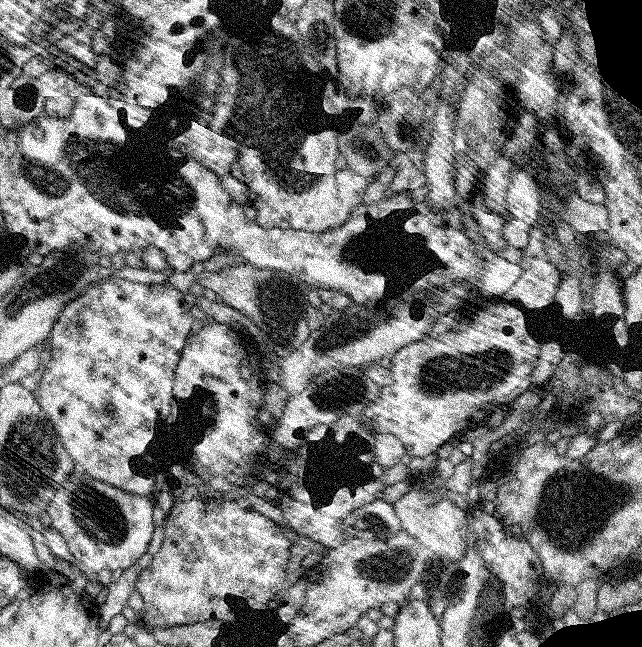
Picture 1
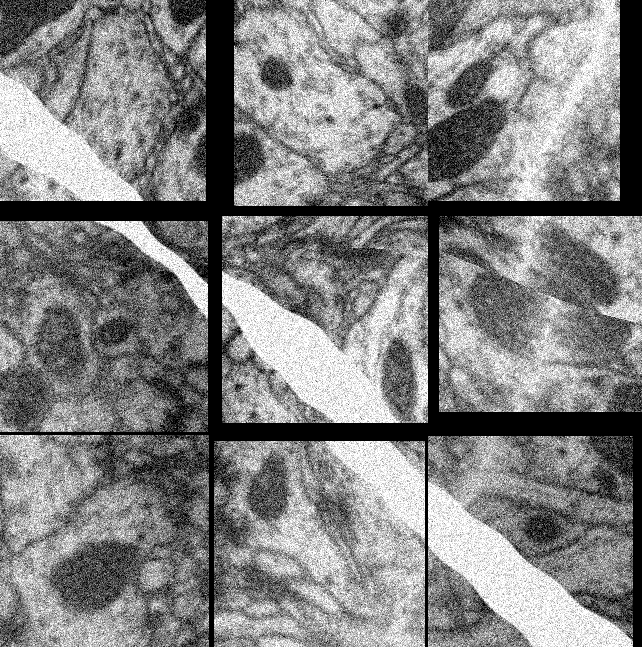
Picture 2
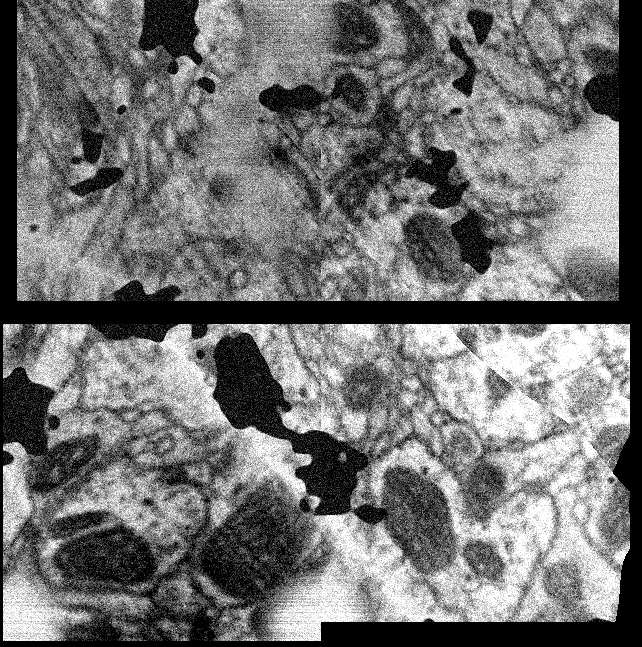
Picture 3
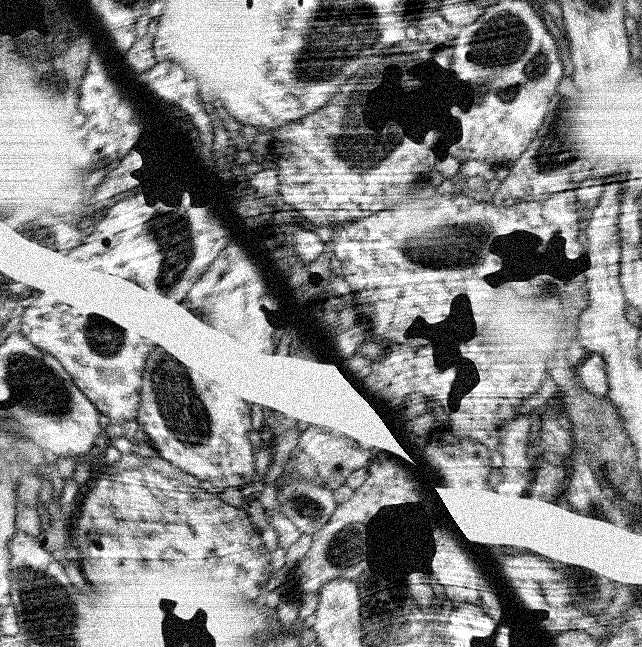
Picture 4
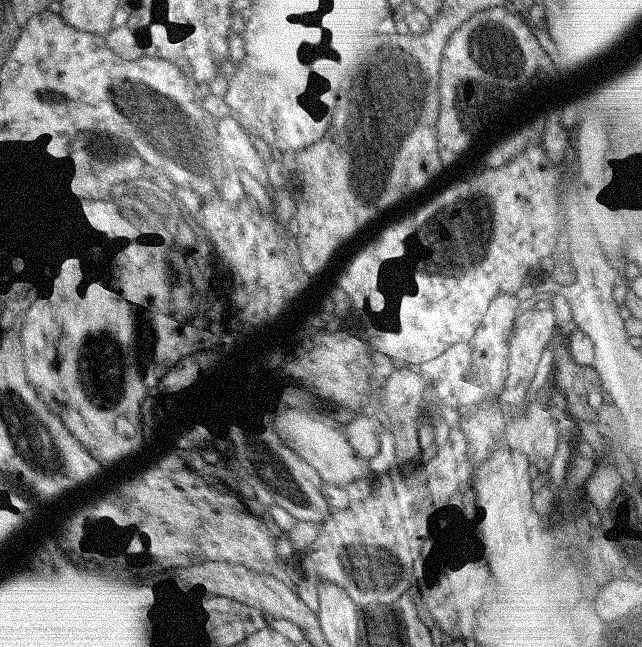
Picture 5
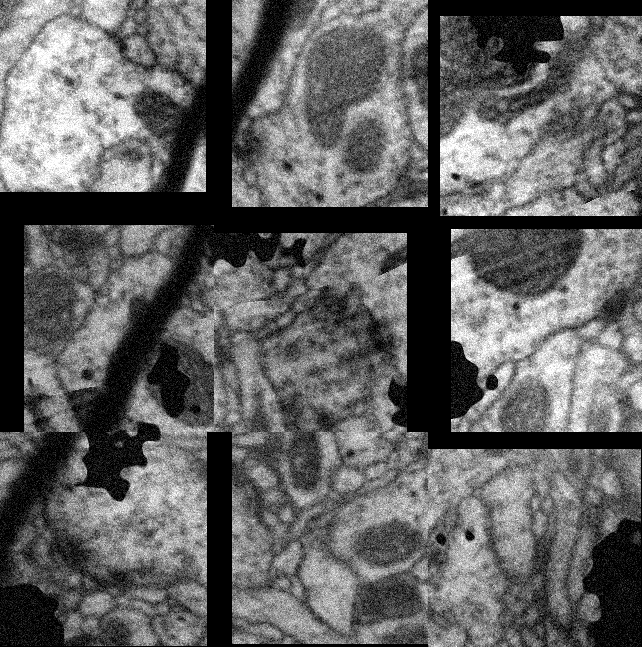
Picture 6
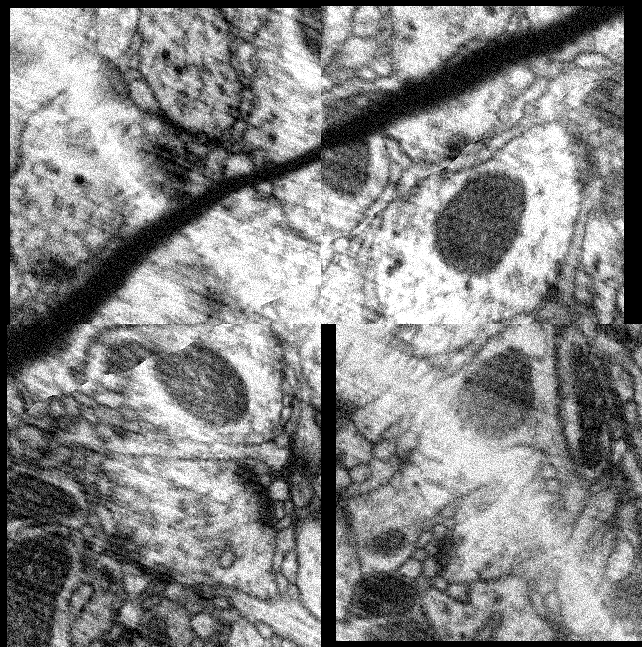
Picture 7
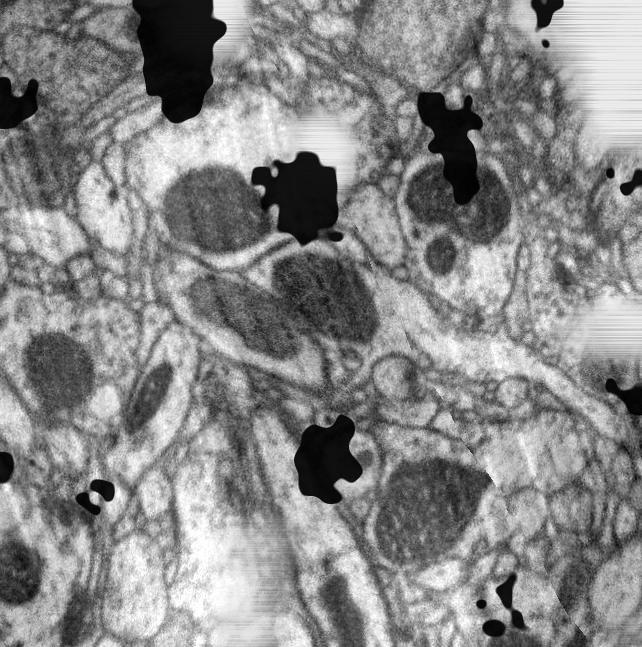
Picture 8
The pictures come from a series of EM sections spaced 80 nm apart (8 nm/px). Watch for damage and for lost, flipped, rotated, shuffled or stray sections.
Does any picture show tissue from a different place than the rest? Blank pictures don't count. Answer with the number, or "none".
8

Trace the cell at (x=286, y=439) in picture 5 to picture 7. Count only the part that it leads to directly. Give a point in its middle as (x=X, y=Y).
(x=350, y=447)

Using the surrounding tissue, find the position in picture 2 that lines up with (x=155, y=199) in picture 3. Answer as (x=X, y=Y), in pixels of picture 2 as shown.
(x=298, y=575)

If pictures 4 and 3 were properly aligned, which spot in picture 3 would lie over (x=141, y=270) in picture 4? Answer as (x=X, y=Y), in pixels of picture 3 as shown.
(x=499, y=339)

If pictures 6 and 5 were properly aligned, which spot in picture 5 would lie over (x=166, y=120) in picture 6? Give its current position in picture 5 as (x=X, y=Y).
(x=157, y=116)

